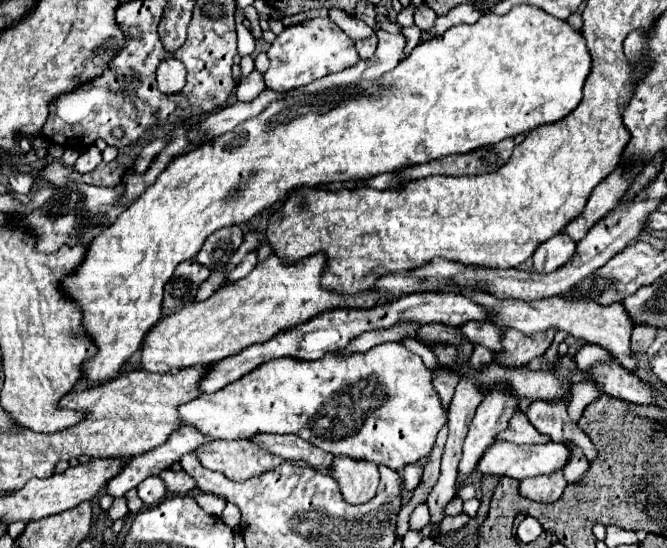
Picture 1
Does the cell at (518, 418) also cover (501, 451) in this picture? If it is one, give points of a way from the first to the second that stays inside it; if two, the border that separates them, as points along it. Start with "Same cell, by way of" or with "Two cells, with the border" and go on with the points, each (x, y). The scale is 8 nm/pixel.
Two cells, with the border (495, 441), (511, 442), (512, 444), (517, 445), (540, 445), (548, 443), (549, 439)

